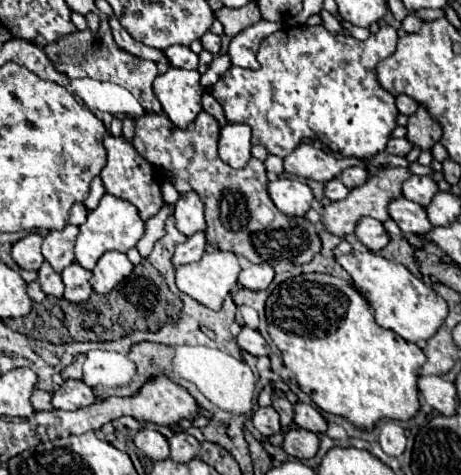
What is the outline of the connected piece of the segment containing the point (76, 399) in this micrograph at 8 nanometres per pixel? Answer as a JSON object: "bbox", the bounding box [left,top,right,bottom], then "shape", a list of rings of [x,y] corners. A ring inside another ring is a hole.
{"bbox":[53,380,97,410],"shape":[[[65,380],[57,392],[53,392],[53,406],[57,410],[79,410],[97,400],[93,390],[83,380]]]}

